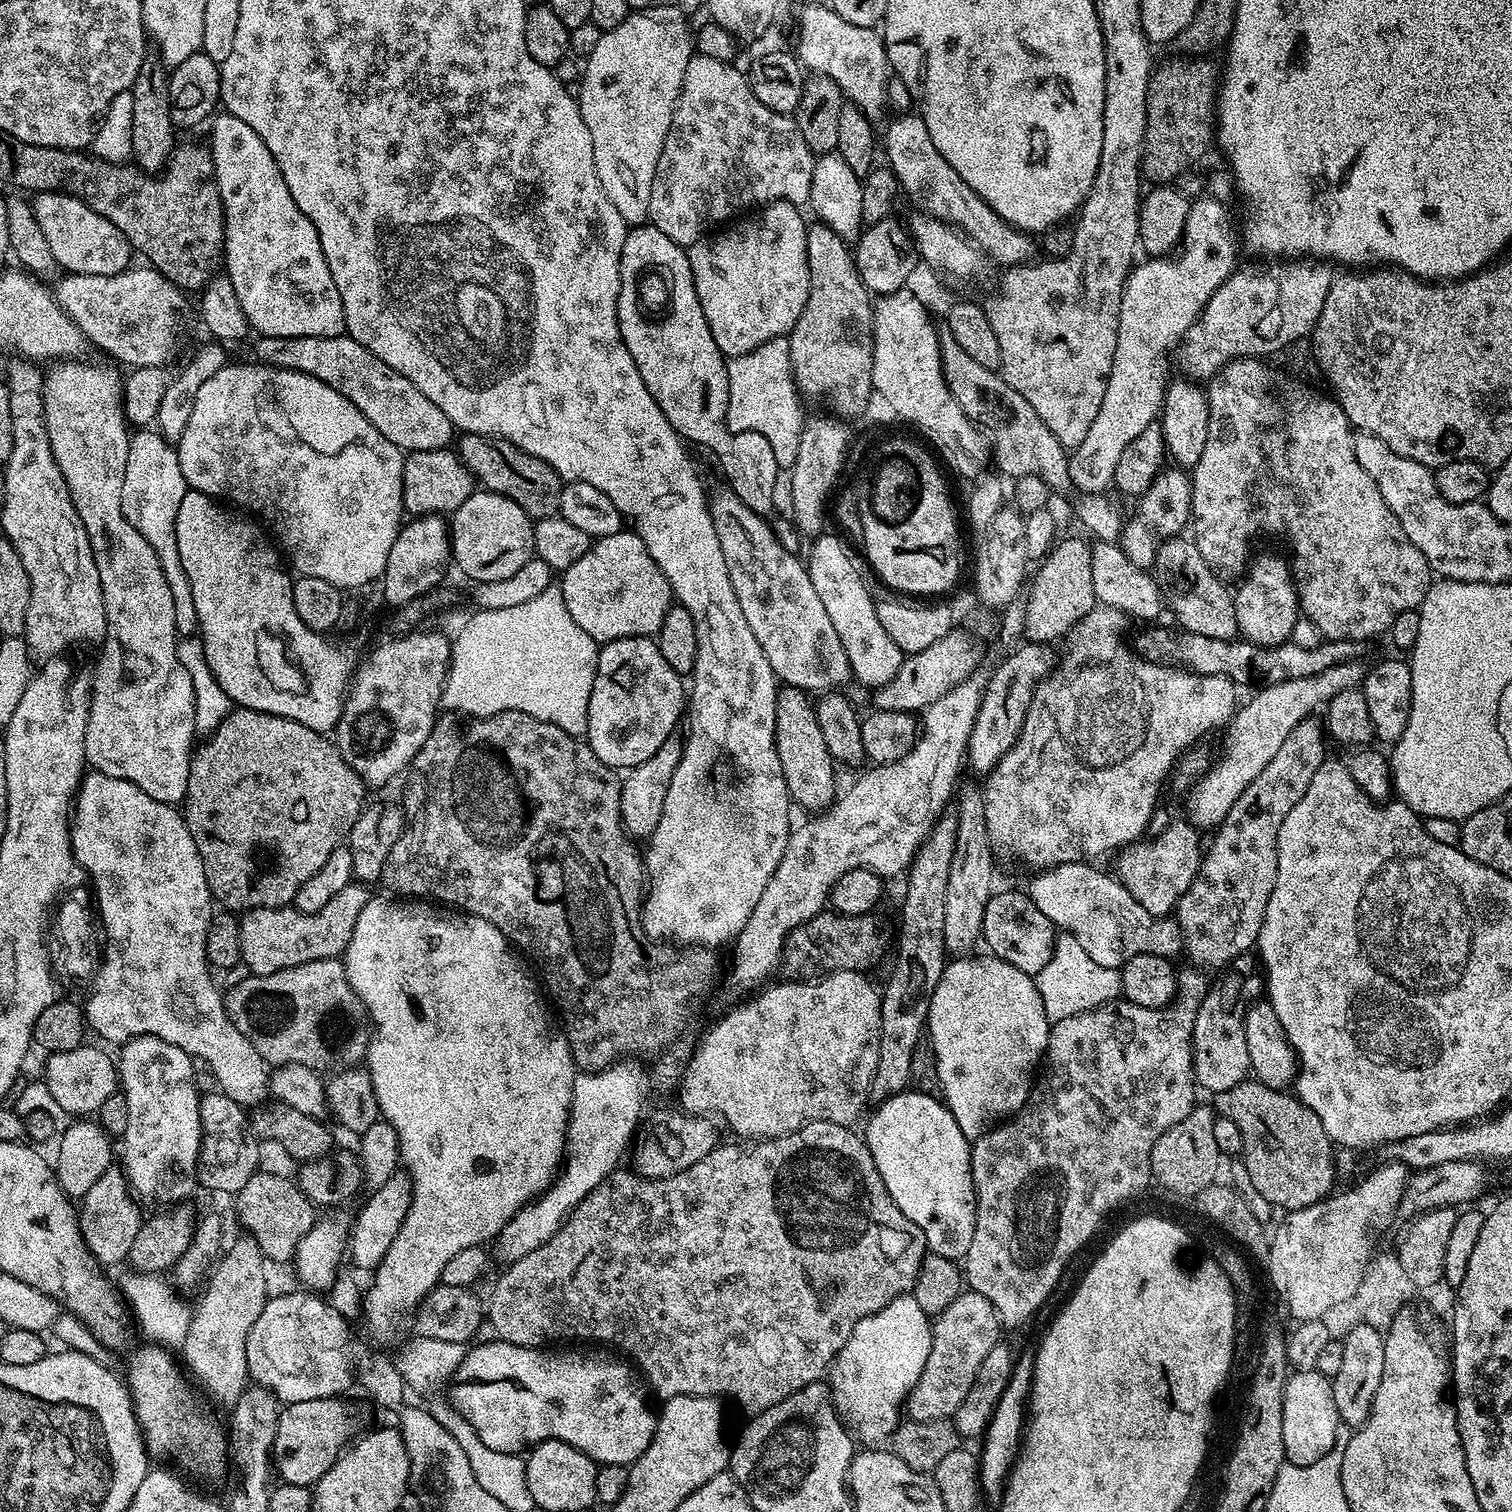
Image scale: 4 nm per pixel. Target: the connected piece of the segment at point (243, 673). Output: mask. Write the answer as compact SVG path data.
M189 490L178 506L178 518L176 519L178 555L182 558L182 570L186 570L186 578L190 578L190 590L194 594L198 637L201 643L204 644L206 662L209 664L209 668L219 686L222 686L222 690L229 696L233 705L249 708L250 710L258 710L259 712L269 712L275 716L285 716L291 720L302 722L302 726L310 726L310 730L315 732L321 734L331 733L335 729L337 722L340 721L340 715L344 709L344 698L354 679L354 664L352 668L352 660L348 657L346 649L339 648L336 644L331 644L327 640L329 637L325 633L316 632L314 629L308 628L306 622L302 622L302 618L298 618L298 610L294 610L294 598L292 597L293 577L284 573L284 568L280 565L280 560L282 561L281 553L274 547L273 541L267 535L264 537L251 524L251 522L253 523L251 519L245 518L235 511L232 511L232 513L227 512L227 510L232 511L225 507L221 501L201 492Z

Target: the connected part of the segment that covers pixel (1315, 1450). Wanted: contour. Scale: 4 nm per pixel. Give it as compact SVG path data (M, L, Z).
M1315 1370L1311 1372L1292 1372L1284 1387L1282 1402L1282 1442L1284 1458L1287 1463L1301 1468L1318 1462L1338 1443L1336 1436L1342 1431L1338 1406L1334 1406L1334 1390L1329 1377Z

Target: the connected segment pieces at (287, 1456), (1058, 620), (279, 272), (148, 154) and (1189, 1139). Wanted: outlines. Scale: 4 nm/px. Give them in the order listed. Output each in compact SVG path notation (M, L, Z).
M335 1398L294 1402L281 1407L278 1430L274 1434L272 1446L272 1466L275 1475L283 1483L314 1486L353 1439L352 1431L356 1424L352 1421L351 1410L342 1401L344 1400Z
M1076 536L1063 540L1044 558L1036 577L1035 574L1031 577L1030 587L1027 589L1028 601L1022 604L1023 635L1037 644L1051 645L1052 640L1063 641L1076 623L1086 618L1086 614L1090 614L1090 610L1098 604L1091 578L1092 550L1089 541L1079 540Z
M221 111L210 120L212 129L208 132L206 143L212 149L214 174L220 201L224 207L224 251L222 253L222 268L234 286L234 294L238 294L238 302L242 306L242 314L246 314L248 327L260 336L338 336L345 331L342 298L338 294L338 286L334 286L334 274L330 274L330 266L326 266L326 254L322 254L322 242L318 242L318 230L314 230L314 222L298 210L298 202L290 198L290 189L286 186L286 178L282 178L282 170L278 170L278 162L274 162L274 154L266 150L266 142L254 134L254 130L242 118L234 118L234 114Z
M145 55L130 91L133 99L133 125L130 126L132 160L144 172L155 174L165 167L176 145L176 127L170 115L168 70L159 55Z
M1211 1107L1193 1108L1178 1126L1170 1126L1158 1142L1154 1142L1154 1150L1150 1154L1152 1174L1155 1183L1161 1184L1168 1192L1176 1196L1193 1198L1202 1190L1206 1190L1211 1184L1217 1183L1220 1172L1220 1160L1222 1154L1218 1150L1218 1141L1214 1138L1214 1122L1217 1113Z

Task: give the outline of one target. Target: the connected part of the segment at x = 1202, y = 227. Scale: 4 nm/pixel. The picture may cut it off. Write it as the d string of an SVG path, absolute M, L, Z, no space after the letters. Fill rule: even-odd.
M1193 199L1178 255L1175 258L1145 259L1145 264L1137 263L1129 272L1118 318L1118 346L1114 350L1106 394L1098 418L1094 418L1090 430L1086 430L1086 438L1071 449L1068 457L1070 478L1077 493L1104 494L1109 491L1122 450L1126 450L1142 430L1157 423L1161 415L1169 353L1196 325L1200 311L1214 290L1237 271L1238 240L1232 237L1232 220L1224 208L1227 207L1222 200Z

